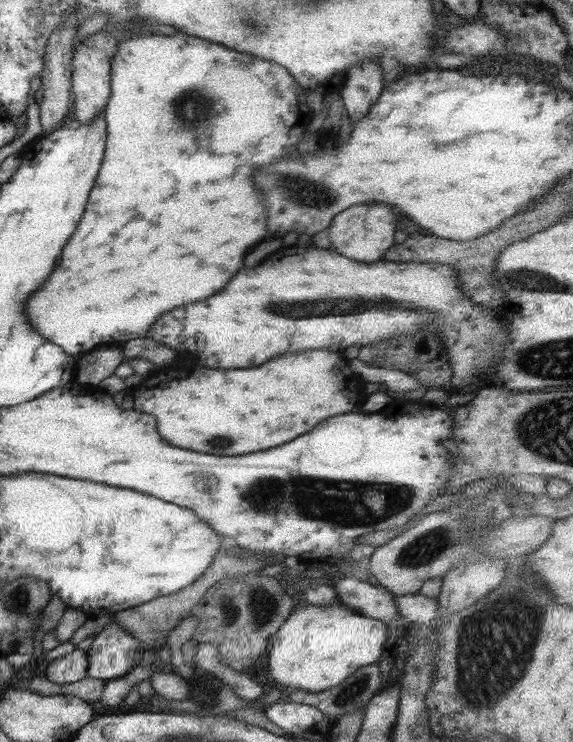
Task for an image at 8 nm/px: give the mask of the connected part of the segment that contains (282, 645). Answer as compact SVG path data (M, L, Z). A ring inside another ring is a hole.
M336 598L331 604L319 606L305 602L294 607L285 623L270 635L271 649L267 664L271 678L293 690L321 692L345 680L360 666L377 661L387 626L374 618L359 615Z

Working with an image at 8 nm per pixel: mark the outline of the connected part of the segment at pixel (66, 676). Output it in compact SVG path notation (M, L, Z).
M75 649L61 658L53 659L51 664L46 666L45 678L57 685L65 685L70 682L77 682L86 676L86 656L83 650Z

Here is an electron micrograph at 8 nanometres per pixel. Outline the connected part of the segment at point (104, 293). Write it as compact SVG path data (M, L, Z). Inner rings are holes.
M143 32L140 35L118 38L118 49L111 59L110 66L110 95L102 112L106 126L104 158L90 190L83 218L75 228L75 234L65 244L57 268L49 274L49 282L45 282L27 300L25 314L26 317L29 316L28 323L31 323L43 338L49 338L49 342L60 346L69 356L78 357L97 348L102 342L125 342L145 337L159 314L217 294L231 280L229 276L235 276L241 270L245 254L267 236L265 204L263 196L253 186L253 170L261 170L261 166L273 164L291 152L289 146L277 146L277 140L285 140L279 144L293 144L289 142L289 132L301 120L301 102L305 98L305 92L289 72L275 62L265 62L255 56L235 52L233 49L223 48L199 38L180 35L170 37Z

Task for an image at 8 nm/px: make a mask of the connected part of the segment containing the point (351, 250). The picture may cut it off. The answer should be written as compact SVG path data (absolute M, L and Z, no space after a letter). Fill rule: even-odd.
M359 204L339 212L329 226L329 240L335 252L359 262L373 262L382 259L385 251L393 244L395 214L387 204Z

